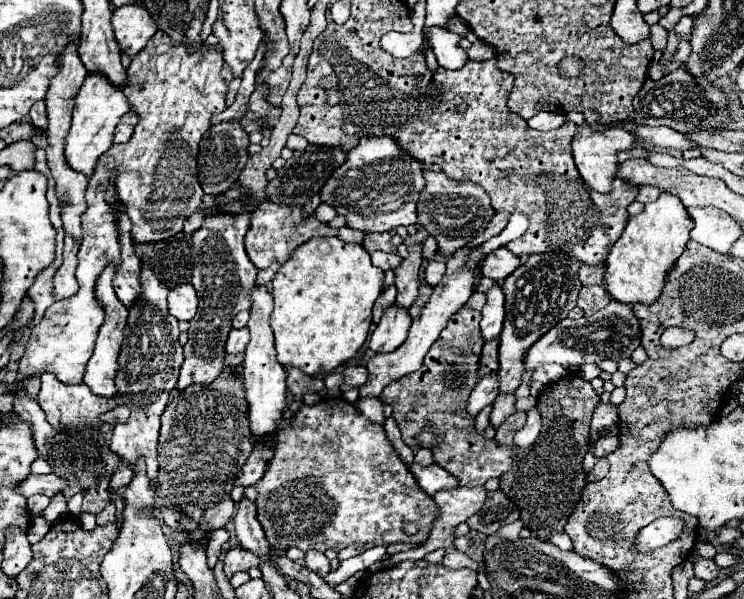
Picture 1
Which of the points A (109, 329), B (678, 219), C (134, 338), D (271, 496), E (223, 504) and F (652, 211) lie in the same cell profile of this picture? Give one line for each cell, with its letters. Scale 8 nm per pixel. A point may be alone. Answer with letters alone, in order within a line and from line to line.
A
B F
C
D
E

